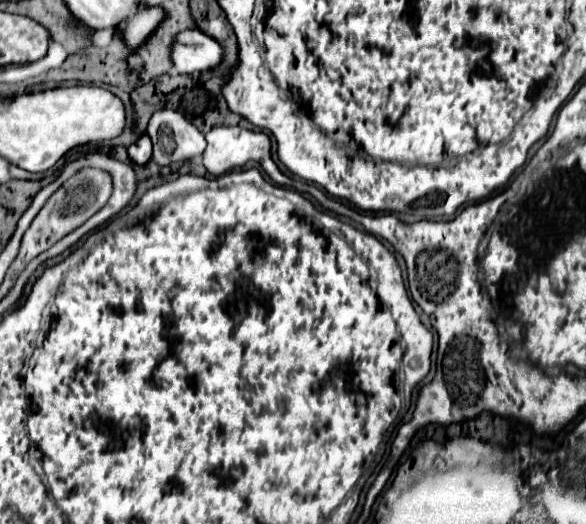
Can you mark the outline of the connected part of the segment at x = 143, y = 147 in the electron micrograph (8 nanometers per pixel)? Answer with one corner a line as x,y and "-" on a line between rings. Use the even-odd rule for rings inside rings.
148,134
140,136
138,142
128,148
128,156
138,166
146,166
150,162
150,158
152,158
152,142
150,142

